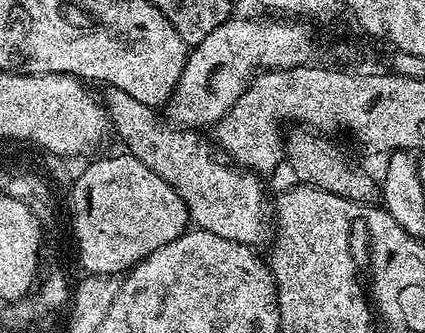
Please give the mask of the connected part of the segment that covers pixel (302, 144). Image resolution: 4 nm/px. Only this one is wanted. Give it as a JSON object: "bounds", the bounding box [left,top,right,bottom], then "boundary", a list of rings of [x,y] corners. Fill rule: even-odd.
{"bounds":[284,126,381,204],"boundary":[[[293,126],[284,133],[284,163],[289,164],[297,184],[310,184],[313,188],[327,190],[339,198],[357,200],[361,204],[377,204],[381,199],[381,185],[378,177],[372,176],[365,168],[352,164],[335,145],[328,135],[308,126]]]}

